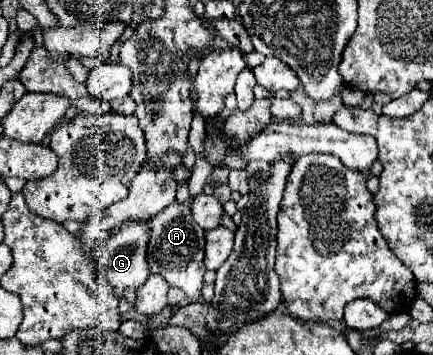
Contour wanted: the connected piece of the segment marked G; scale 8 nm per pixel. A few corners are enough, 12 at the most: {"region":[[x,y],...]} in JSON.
{"region":[[145,223],[117,229],[95,271],[117,299],[149,277]]}

